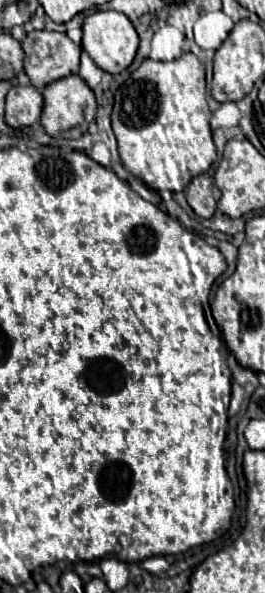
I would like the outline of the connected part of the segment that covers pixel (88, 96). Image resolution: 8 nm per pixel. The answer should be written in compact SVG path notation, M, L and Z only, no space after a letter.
M68 75L44 87L44 109L40 123L50 137L80 139L88 131L88 125L94 121L94 117L96 117L96 97L80 75Z

